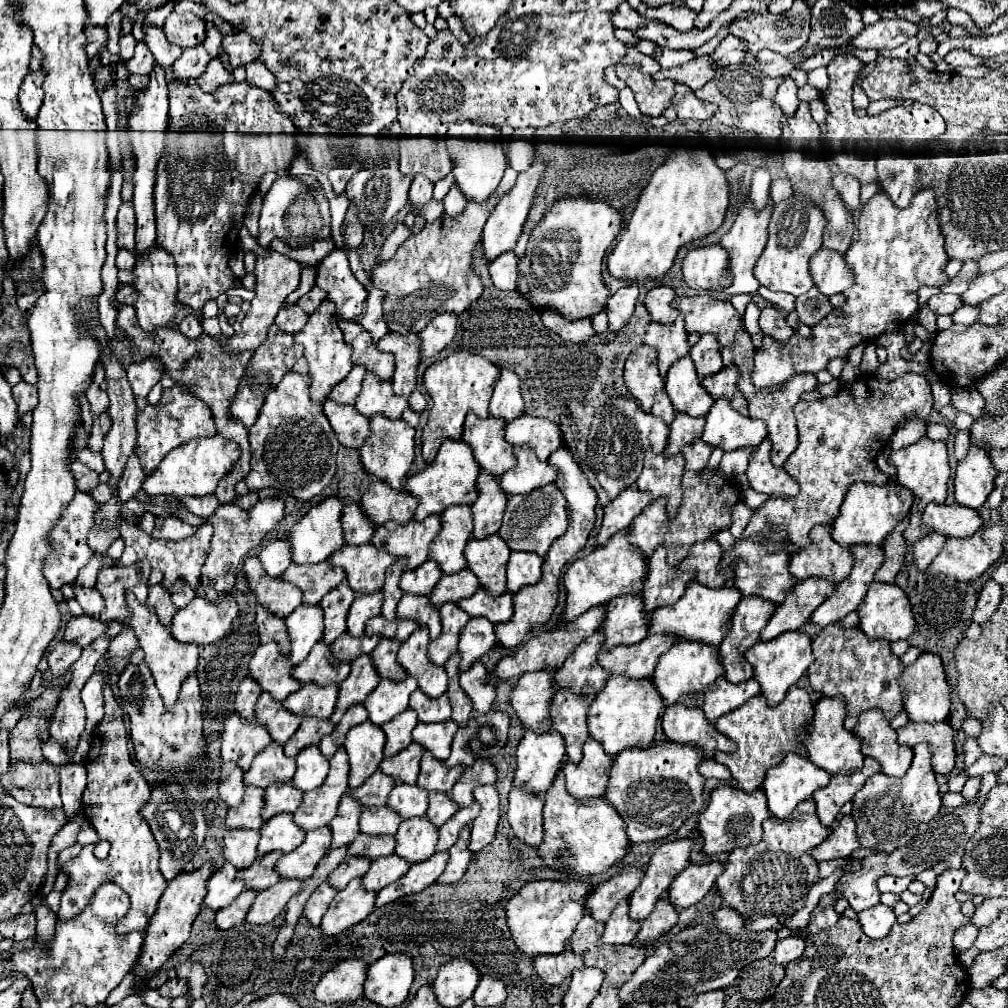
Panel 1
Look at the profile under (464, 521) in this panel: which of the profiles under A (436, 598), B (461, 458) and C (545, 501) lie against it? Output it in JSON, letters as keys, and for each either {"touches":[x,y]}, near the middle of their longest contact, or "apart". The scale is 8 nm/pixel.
{"A":{"touches":[454,572]},"B":{"touches":[455,505]},"C":"apart"}

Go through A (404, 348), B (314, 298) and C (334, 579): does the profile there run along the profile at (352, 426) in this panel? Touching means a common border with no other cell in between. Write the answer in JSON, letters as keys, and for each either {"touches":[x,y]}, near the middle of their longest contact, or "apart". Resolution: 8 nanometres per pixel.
{"A":"apart","B":"apart","C":"apart"}

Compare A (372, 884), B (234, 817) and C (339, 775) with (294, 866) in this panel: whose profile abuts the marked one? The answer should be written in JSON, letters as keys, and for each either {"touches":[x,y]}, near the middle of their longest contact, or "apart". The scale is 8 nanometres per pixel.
{"A":"apart","B":"apart","C":{"touches":[316,829]}}

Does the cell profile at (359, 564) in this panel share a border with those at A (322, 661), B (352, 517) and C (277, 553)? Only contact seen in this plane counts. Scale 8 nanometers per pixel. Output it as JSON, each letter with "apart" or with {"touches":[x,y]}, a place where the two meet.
{"A":"apart","B":{"touches":[356,544]},"C":"apart"}

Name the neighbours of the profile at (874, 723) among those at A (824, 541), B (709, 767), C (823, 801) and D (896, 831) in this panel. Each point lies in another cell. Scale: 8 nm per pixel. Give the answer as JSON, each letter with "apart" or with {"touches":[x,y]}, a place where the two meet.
{"A":"apart","B":"apart","C":{"touches":[875,760]},"D":{"touches":[905,771]}}

